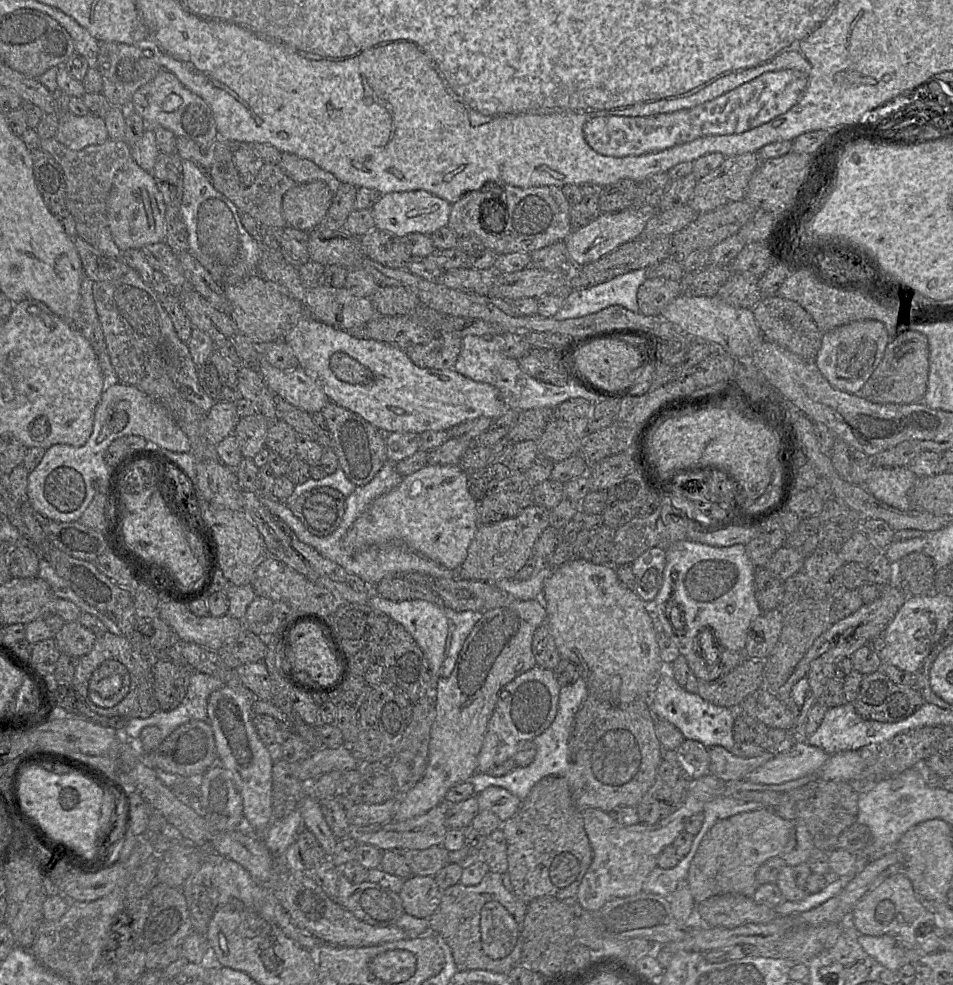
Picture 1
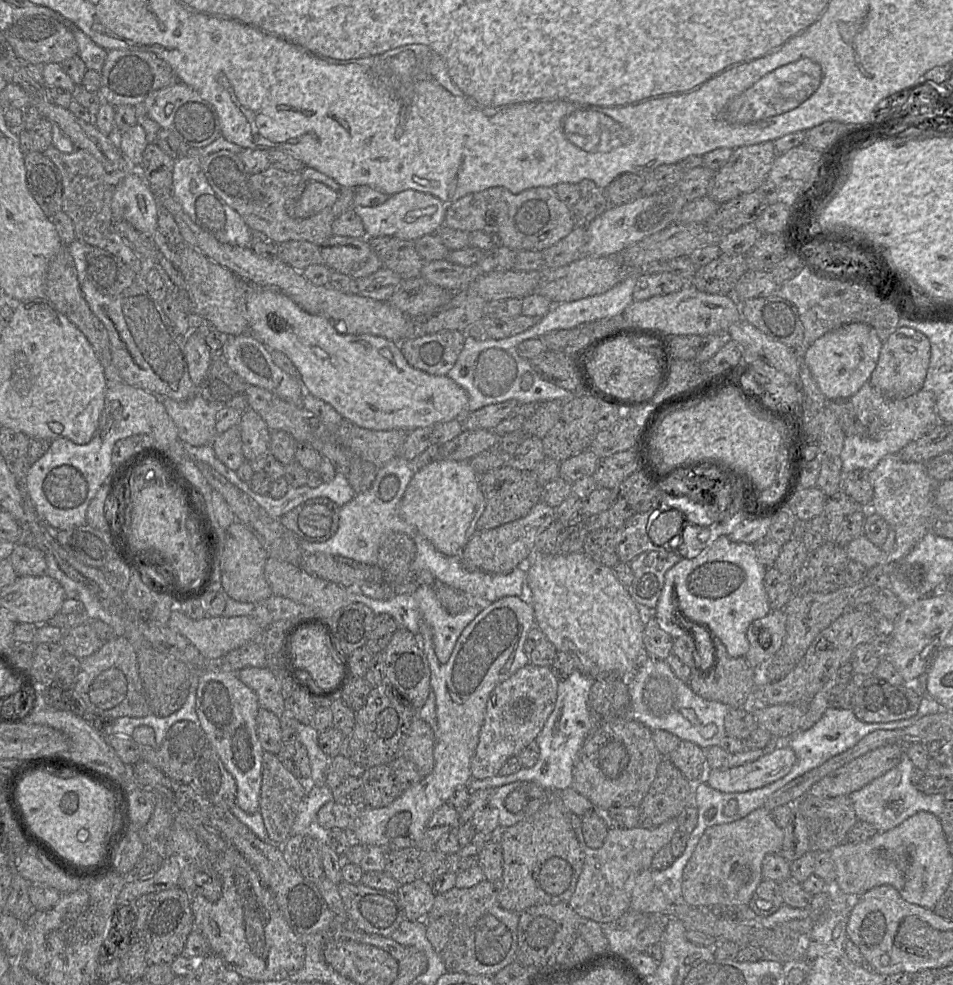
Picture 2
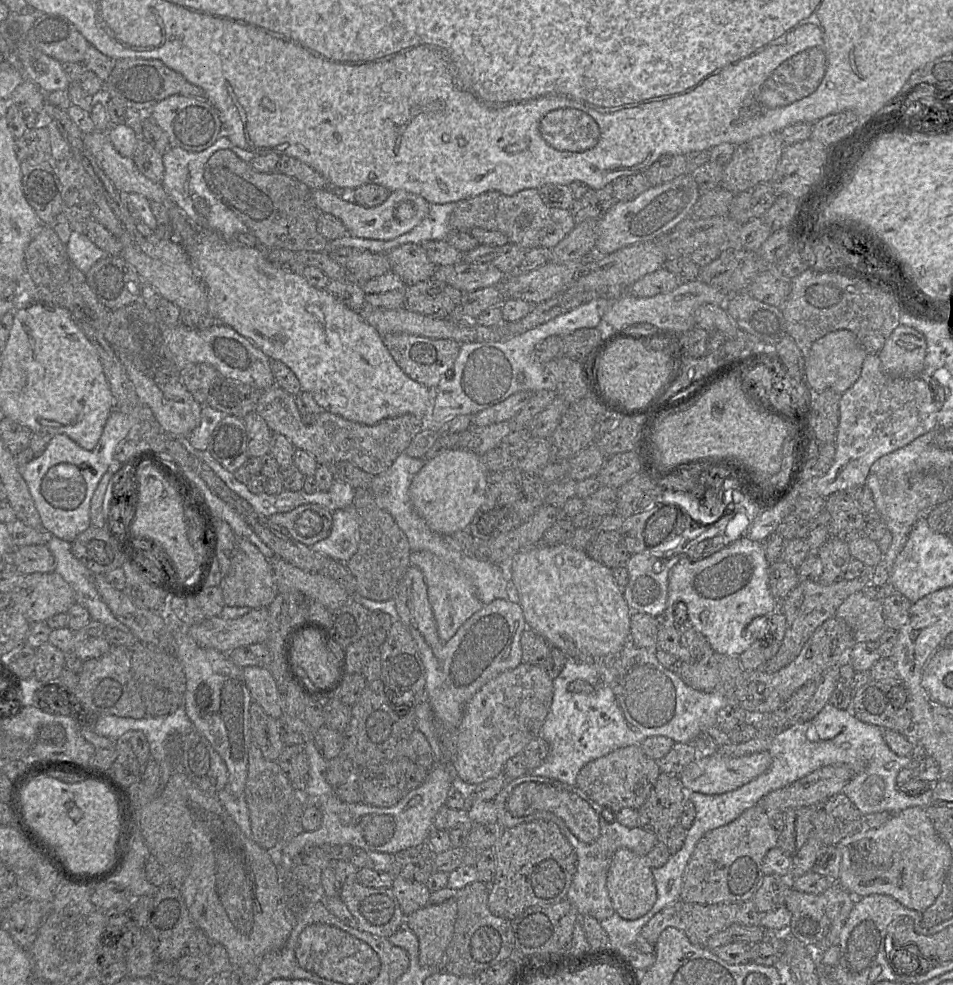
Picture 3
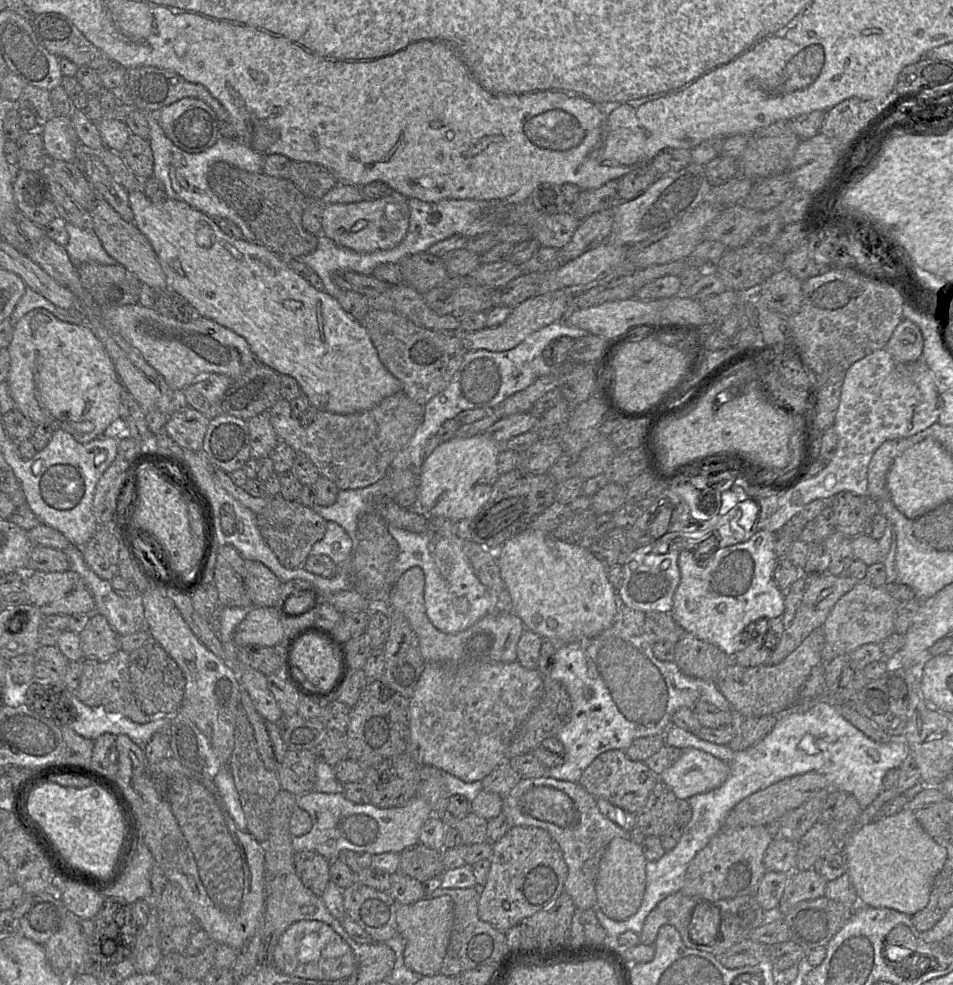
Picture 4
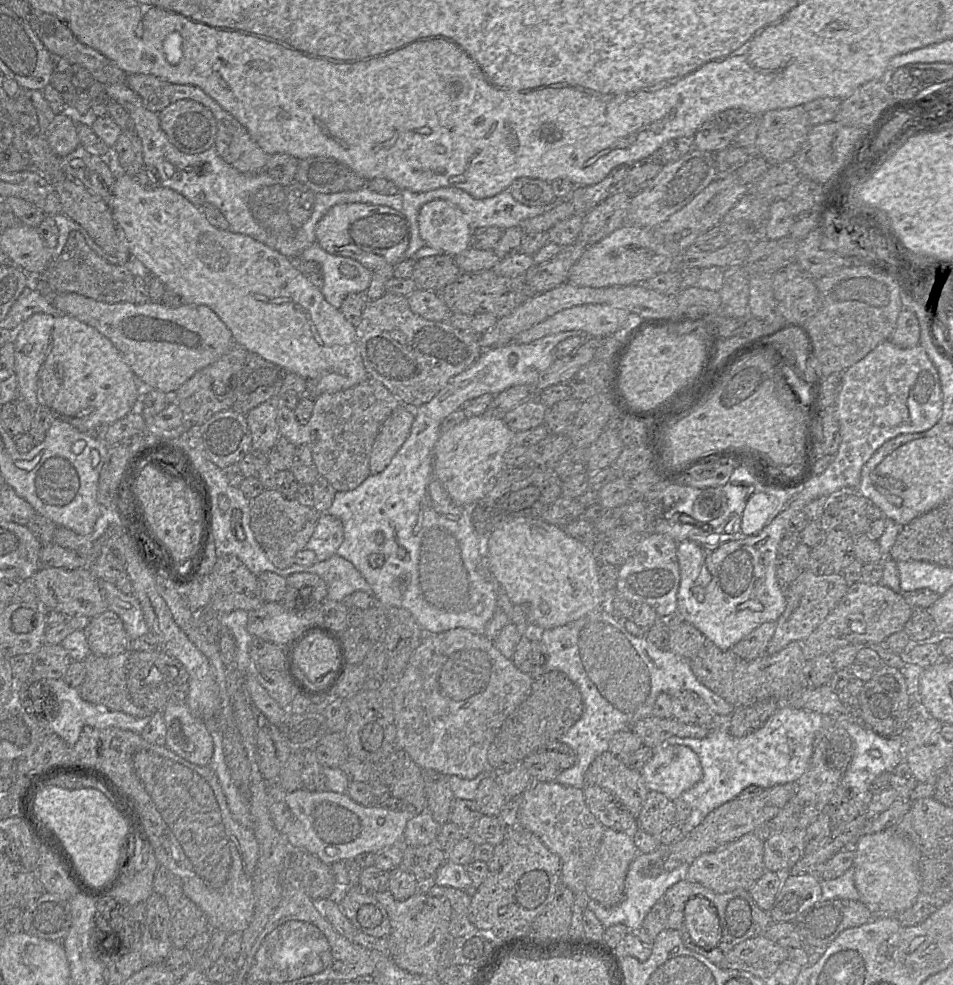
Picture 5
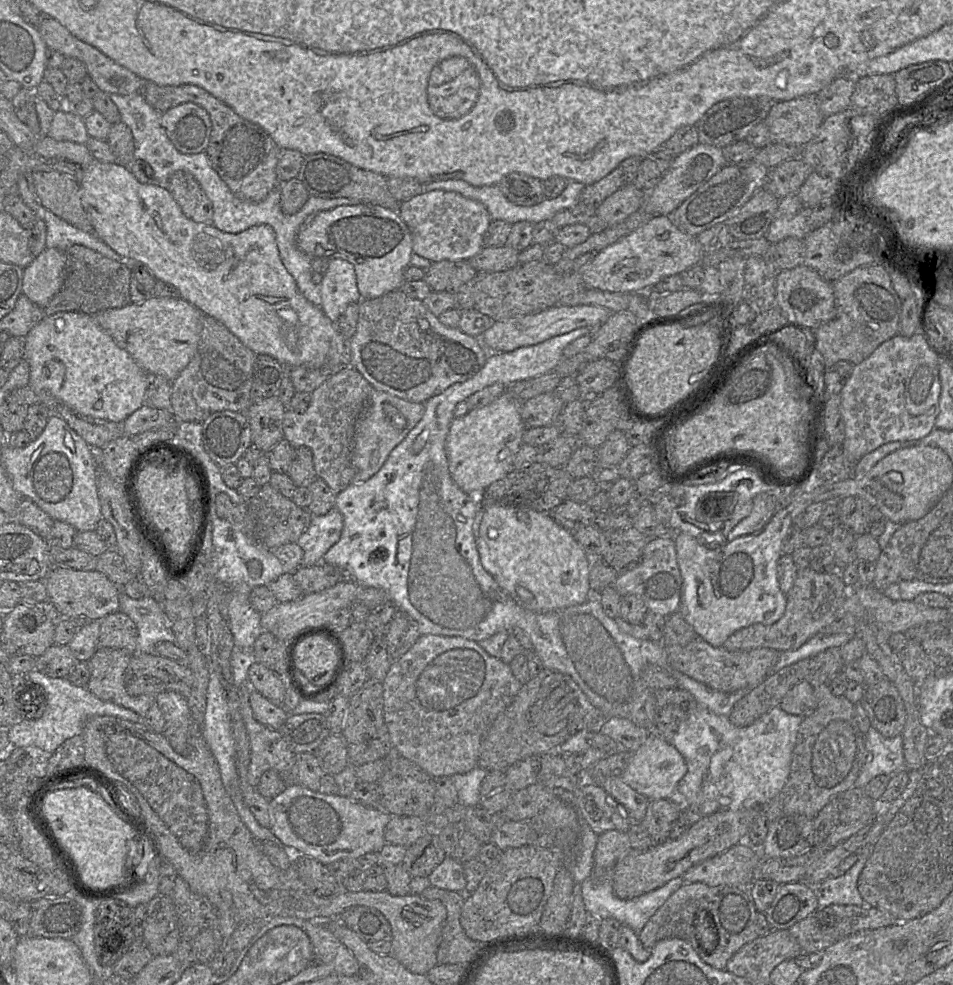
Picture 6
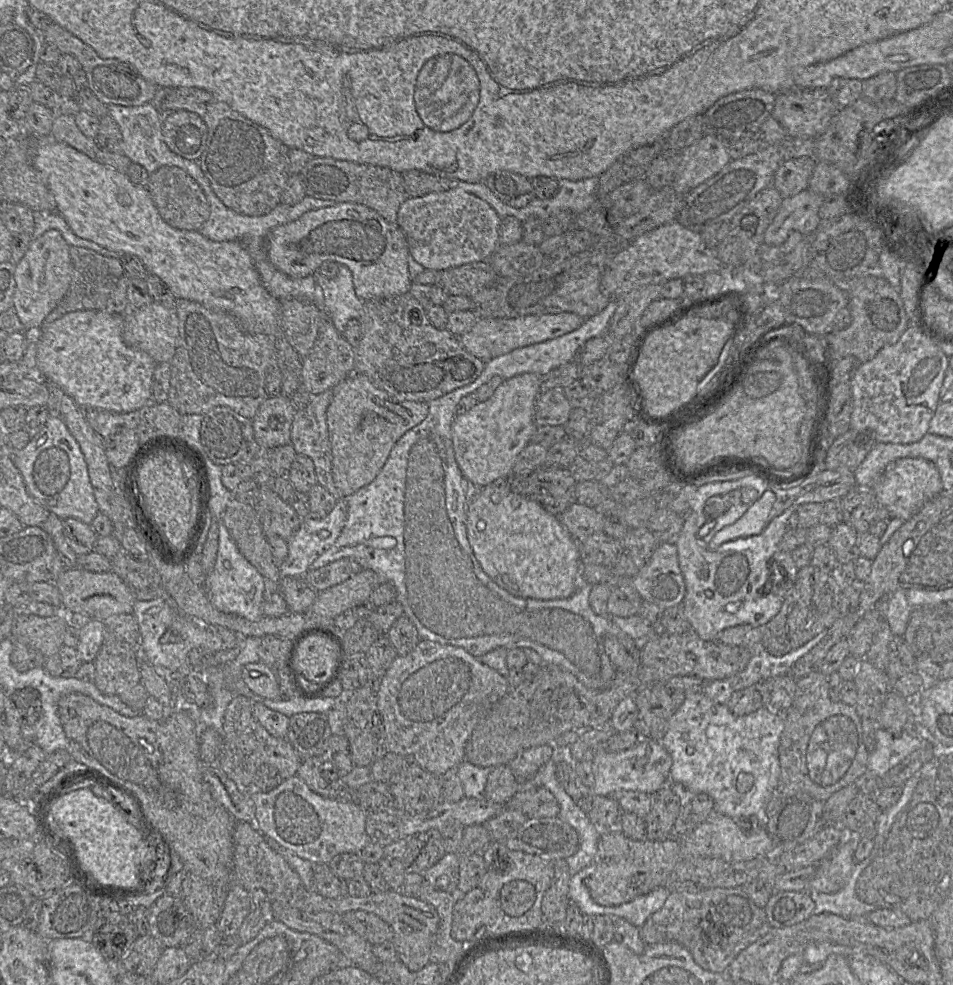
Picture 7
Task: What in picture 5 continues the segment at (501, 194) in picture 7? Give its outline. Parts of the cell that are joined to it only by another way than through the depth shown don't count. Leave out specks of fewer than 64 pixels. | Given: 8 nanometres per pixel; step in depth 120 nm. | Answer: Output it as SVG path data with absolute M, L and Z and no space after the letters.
M520 177L506 190L516 201L526 206L545 206L556 199L551 184L541 179Z

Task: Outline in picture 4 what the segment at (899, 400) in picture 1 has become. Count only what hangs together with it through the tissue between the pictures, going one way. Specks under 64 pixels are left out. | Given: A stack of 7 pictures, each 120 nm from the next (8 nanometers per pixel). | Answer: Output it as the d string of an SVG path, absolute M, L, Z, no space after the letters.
M903 319L893 331L885 349L898 363L921 360L923 336L919 327L908 319Z

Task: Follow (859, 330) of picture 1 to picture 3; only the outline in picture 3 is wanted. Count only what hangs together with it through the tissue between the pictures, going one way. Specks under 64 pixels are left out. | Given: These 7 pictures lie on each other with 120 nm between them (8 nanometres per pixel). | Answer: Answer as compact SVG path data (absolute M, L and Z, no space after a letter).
M832 331L812 344L804 360L805 383L813 394L824 391L843 394L858 380L867 355L851 331Z

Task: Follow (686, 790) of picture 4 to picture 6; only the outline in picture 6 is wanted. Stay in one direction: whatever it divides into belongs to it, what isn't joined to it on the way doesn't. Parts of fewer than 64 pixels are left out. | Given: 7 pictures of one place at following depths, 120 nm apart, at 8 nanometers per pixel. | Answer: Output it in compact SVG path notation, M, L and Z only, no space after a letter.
M650 736L636 751L629 754L628 763L621 779L649 800L674 799L677 786L687 772L687 764L681 753L660 736Z

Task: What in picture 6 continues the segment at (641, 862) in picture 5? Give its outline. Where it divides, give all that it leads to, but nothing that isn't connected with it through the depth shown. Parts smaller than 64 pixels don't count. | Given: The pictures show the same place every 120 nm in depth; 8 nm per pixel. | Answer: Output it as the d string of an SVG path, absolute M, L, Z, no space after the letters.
M612 871L602 878L589 877L579 884L585 909L598 919L614 918L622 925L627 925L636 932L640 932L648 920L664 904L668 897L684 884L682 877L677 877L665 885L629 900L617 898L612 891Z

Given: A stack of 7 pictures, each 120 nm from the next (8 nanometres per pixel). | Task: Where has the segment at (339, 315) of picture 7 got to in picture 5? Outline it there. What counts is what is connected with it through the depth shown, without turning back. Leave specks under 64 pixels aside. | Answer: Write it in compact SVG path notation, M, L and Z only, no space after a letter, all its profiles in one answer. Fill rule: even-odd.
M314 242L310 247L304 250L303 253L293 261L295 261L295 267L296 262L299 261L316 261L321 264L322 275L324 277L324 283L321 288L321 292L326 301L337 309L341 307L343 300L349 294L366 292L371 284L373 277L372 272L361 265L359 262L348 257L330 254L323 250L316 242ZM342 265L350 265L355 267L355 269L357 270L357 276L355 276L353 279L348 278L341 271Z

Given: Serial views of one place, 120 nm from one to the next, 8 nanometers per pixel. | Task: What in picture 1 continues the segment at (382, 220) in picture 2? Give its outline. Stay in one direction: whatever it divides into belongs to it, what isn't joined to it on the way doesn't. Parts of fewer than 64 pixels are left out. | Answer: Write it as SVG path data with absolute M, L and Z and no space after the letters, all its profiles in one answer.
M426 190L391 192L385 194L372 207L375 228L387 231L399 238L418 232L430 236L448 225L452 204Z

